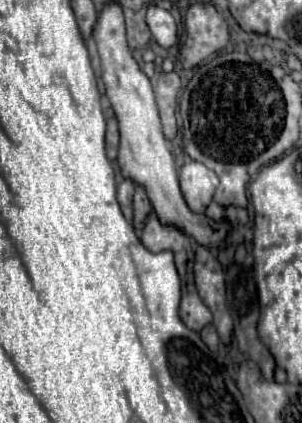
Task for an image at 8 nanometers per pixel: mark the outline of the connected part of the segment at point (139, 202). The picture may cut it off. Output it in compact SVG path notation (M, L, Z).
M136 186L136 194L134 194L134 228L142 230L144 224L146 224L146 216L150 216L152 212L152 206L150 206L150 200L144 192L142 186Z

